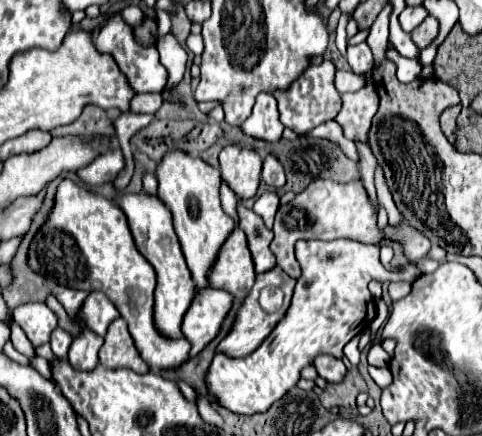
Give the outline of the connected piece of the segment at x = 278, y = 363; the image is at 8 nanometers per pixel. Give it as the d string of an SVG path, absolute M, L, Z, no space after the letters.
M338 238L332 242L320 242L320 244L302 244L302 240L296 244L296 260L300 262L300 278L294 286L292 304L286 312L286 316L280 320L278 328L272 330L272 334L246 358L228 358L222 352L218 352L208 368L206 384L208 390L218 398L218 402L238 414L256 414L266 412L276 400L280 400L292 386L296 386L300 378L300 370L304 366L310 366L312 360L320 354L330 354L336 358L342 358L342 348L348 340L352 340L356 334L360 334L368 324L374 320L374 300L368 290L370 280L380 282L407 281L413 283L420 275L419 270L406 264L405 269L399 272L386 270L380 262L378 246L374 244L362 244L346 238Z

